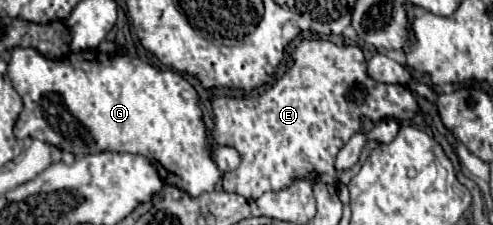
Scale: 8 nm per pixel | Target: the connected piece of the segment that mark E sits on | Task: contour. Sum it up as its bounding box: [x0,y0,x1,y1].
[213,39,419,199]

